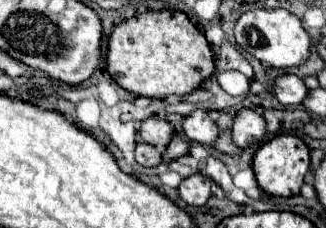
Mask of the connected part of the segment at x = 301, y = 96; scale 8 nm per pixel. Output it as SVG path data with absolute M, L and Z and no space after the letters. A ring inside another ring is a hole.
M283 75L273 81L275 97L279 99L281 105L301 105L307 97L307 85L303 83L301 77L295 75Z

